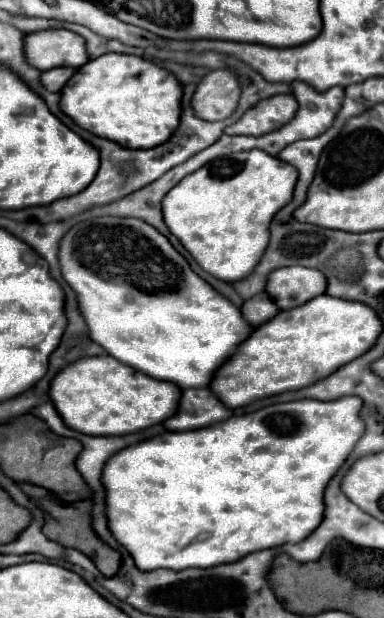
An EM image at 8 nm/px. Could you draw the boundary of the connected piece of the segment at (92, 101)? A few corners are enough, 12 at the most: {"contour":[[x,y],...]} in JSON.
{"contour":[[130,54],[60,90],[80,128],[138,150],[180,122],[180,82]]}

